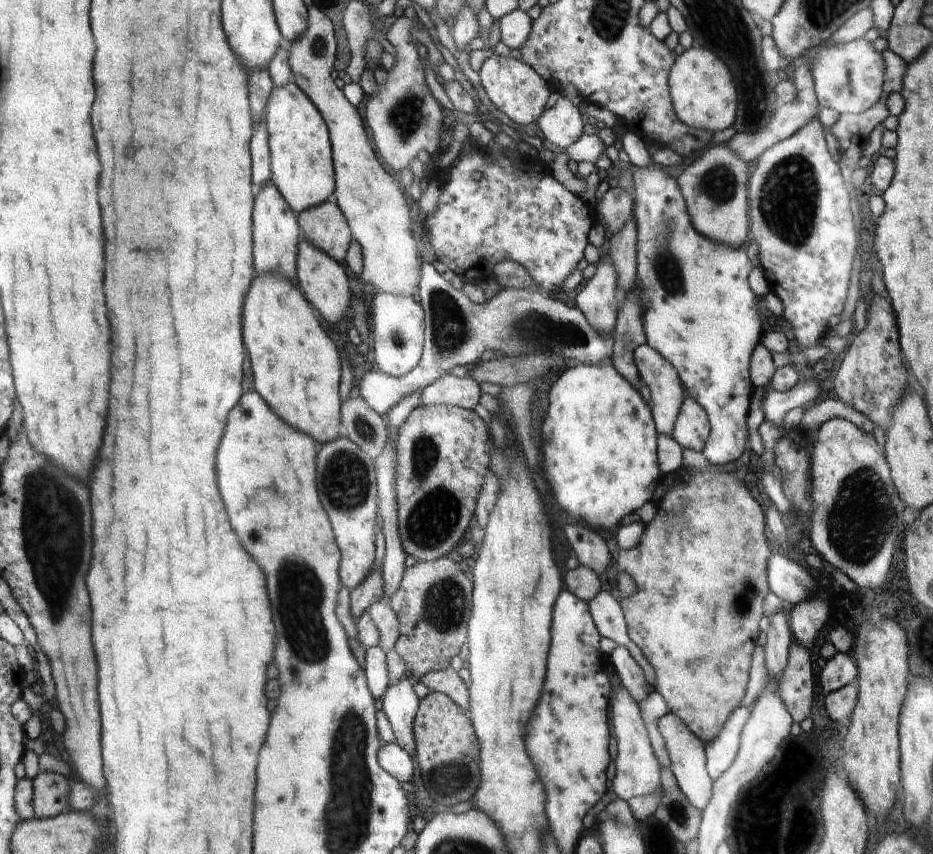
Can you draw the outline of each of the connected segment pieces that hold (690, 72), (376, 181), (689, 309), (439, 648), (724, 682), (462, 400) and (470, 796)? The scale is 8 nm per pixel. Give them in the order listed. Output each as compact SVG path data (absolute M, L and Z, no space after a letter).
M692 46L680 51L669 72L669 93L677 116L692 128L712 133L730 128L736 122L737 90L732 82L730 68L712 50Z
M313 4L310 5L309 26L306 32L288 43L288 64L292 81L309 96L312 104L322 115L333 139L334 170L337 172L336 202L345 213L349 227L353 229L354 240L361 246L363 255L364 281L369 290L382 291L394 296L414 298L421 286L422 266L420 252L412 238L412 222L408 204L400 186L380 166L372 152L364 124L356 108L346 100L342 90L334 84L332 68L336 60L337 40L334 24Z
M658 164L649 167L638 167L634 170L632 176L634 182L634 201L633 213L636 220L636 232L638 232L638 240L636 240L636 266L637 286L642 290L642 306L646 310L644 318L642 318L642 326L644 326L644 334L646 334L646 344L657 350L674 368L680 377L681 383L684 384L686 392L692 400L697 400L698 404L708 413L710 433L709 439L706 440L705 448L701 454L706 458L709 464L714 466L724 466L729 462L736 462L744 454L746 450L746 440L748 440L748 406L750 406L750 394L752 394L752 370L750 363L752 362L753 351L756 350L758 340L760 340L760 318L756 314L754 308L754 294L750 290L749 276L752 272L752 261L748 258L747 250L744 248L734 248L728 244L720 244L714 242L694 228L693 222L689 218L688 208L686 206L685 197L682 196L681 188L677 184L677 180L671 176L666 168L660 168Z
M446 555L406 567L400 588L389 601L399 618L400 636L395 649L402 656L414 682L428 672L448 669L451 666L450 658L460 653L466 642L466 624L471 618L473 600L470 600L470 594L473 594L470 578Z
M722 470L688 472L692 475L692 482L686 484L680 473L677 483L673 484L670 493L665 493L656 502L656 517L649 524L644 524L644 534L637 546L630 550L620 550L618 556L618 574L628 574L636 583L636 592L630 596L620 598L620 607L625 617L629 638L640 648L645 655L646 661L652 666L655 673L656 685L651 688L657 691L666 702L669 713L681 721L702 743L706 744L713 740L722 726L726 723L728 716L740 706L744 698L744 690L748 684L748 670L752 664L752 654L756 648L758 638L758 622L764 616L762 614L762 600L771 592L767 580L767 564L770 560L770 548L764 538L764 516L760 504L752 498L748 488L738 480L734 472L722 472Z
M448 373L424 388L418 406L445 404L474 409L482 393L481 386L469 375L458 378Z
M430 691L422 698L413 723L416 738L415 758L423 788L433 802L456 806L458 802L473 800L480 784L480 744L469 712L466 712L445 693Z

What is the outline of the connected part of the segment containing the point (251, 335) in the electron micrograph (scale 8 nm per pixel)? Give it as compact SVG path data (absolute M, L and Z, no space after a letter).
M258 274L258 278L250 284L250 304L246 304L246 344L250 344L254 388L262 400L286 424L306 432L320 444L336 440L340 428L340 406L344 406L338 394L340 356L332 340L324 334L304 296L294 288L294 282L280 274Z

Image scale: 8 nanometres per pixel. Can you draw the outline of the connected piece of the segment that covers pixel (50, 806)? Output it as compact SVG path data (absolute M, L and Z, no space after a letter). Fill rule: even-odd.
M40 772L34 779L35 809L39 819L56 818L73 810L70 778L58 772Z

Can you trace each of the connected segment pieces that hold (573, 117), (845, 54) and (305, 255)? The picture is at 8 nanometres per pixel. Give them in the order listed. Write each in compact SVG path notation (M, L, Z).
M561 95L538 120L539 135L558 148L568 148L582 136L584 124L578 106Z
M857 38L848 44L824 48L812 48L801 62L808 62L812 68L815 93L820 108L833 108L840 113L860 114L874 106L882 96L885 60L882 51L874 48L874 43L866 38Z
M303 237L298 246L296 278L302 290L306 292L310 304L314 304L327 322L337 324L342 319L348 318L352 296L350 296L350 286L344 266L340 266L337 260L332 260L328 254L318 250Z

